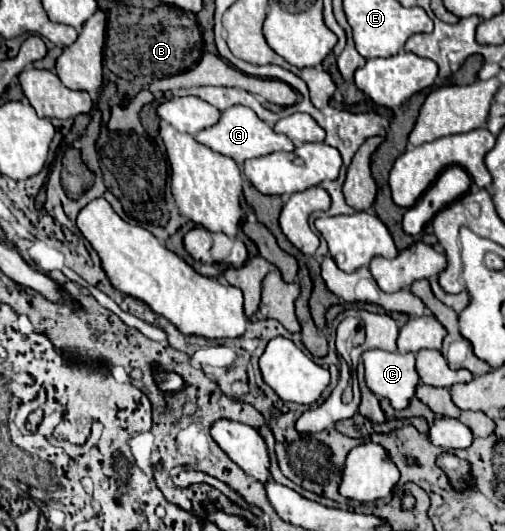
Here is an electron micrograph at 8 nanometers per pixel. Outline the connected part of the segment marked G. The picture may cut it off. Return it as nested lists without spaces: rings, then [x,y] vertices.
[[[239,104],[223,110],[219,122],[197,132],[195,140],[209,146],[211,150],[215,150],[219,154],[233,158],[237,164],[243,164],[243,160],[259,158],[259,156],[265,156],[265,154],[271,154],[271,152],[291,152],[295,148],[293,142],[285,134],[273,132],[273,128],[267,126],[251,108],[245,108],[245,106],[239,106]]]

